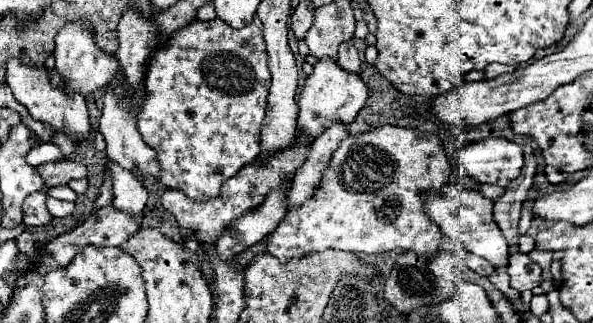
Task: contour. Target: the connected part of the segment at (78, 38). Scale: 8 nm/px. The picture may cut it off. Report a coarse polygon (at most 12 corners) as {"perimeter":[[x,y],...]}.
{"perimeter":[[87,20],[67,22],[55,38],[65,90],[95,96],[119,74]]}

